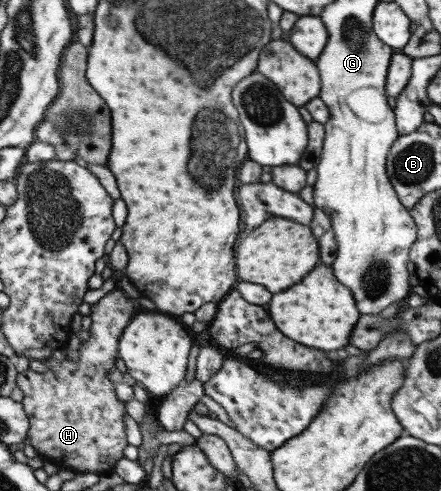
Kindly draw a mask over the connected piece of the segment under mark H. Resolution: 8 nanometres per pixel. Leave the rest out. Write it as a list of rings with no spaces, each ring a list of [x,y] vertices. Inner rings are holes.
[[[118,287],[108,291],[91,305],[92,326],[89,329],[90,338],[81,342],[78,358],[67,358],[58,354],[55,360],[46,363],[46,370],[28,369],[17,374],[17,386],[22,390],[24,410],[29,418],[30,444],[42,458],[53,461],[59,468],[70,469],[76,473],[98,473],[114,471],[117,462],[124,458],[123,450],[128,444],[124,425],[125,406],[116,397],[115,385],[108,379],[108,371],[115,367],[119,358],[119,338],[123,330],[130,324],[130,314],[136,310],[131,297]]]

